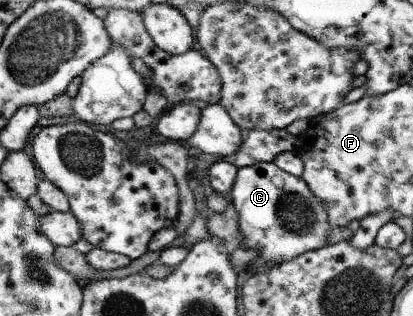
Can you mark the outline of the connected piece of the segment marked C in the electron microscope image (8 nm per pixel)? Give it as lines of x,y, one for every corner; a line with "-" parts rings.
256,163
247,167
242,167
238,169
237,177
235,183
232,185
230,192
228,194
228,199
235,206
236,212
238,213
239,220
238,226
243,236
241,240
240,248
251,248
256,249
258,252
257,257
251,262
251,270
245,268
246,271
250,271
254,274
261,273
262,271
269,271
273,267
277,267
279,264
287,263
292,259
298,258
302,253
308,251
315,251
325,247
326,245
330,245
328,243
328,234
331,232
332,226
329,221
329,214
325,211
325,204
309,189
309,186
306,184
306,181
302,177
297,177
284,170
280,170
277,164
272,163

